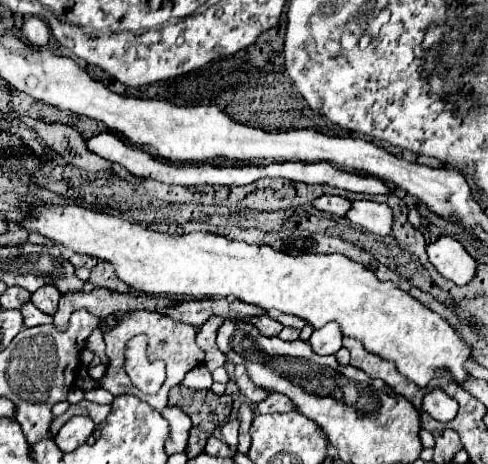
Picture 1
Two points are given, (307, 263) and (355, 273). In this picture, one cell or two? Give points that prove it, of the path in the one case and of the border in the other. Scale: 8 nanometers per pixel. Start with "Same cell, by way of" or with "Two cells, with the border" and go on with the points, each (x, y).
Same cell, by way of (338, 283)

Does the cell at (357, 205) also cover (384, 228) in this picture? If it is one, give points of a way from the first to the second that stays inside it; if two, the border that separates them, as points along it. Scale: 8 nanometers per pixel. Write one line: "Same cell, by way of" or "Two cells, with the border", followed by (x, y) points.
Same cell, by way of (369, 219)

